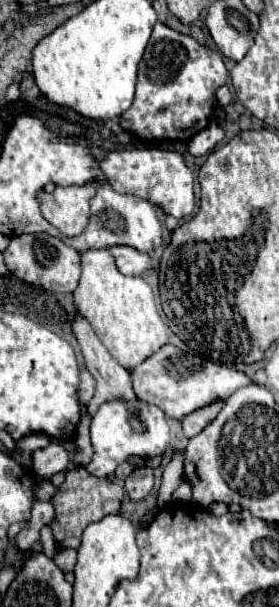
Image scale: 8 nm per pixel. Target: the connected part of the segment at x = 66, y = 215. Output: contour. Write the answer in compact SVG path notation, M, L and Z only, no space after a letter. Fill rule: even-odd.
M96 184L88 186L56 186L54 192L40 190L38 200L40 200L40 212L42 216L56 226L62 234L66 236L78 236L84 232L90 216L88 200L92 198Z

